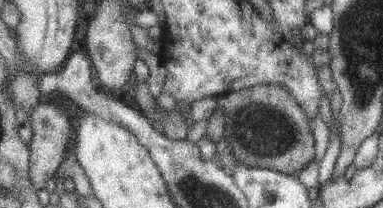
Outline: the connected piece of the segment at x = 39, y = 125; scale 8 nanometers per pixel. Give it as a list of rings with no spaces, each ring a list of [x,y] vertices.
[[[50,101],[45,104],[38,103],[34,110],[28,111],[28,120],[30,120],[32,130],[30,142],[27,144],[29,152],[28,177],[32,184],[31,188],[38,192],[44,189],[46,181],[52,178],[56,169],[61,165],[62,159],[64,159],[67,152],[70,124],[67,111],[63,108],[60,109]]]

